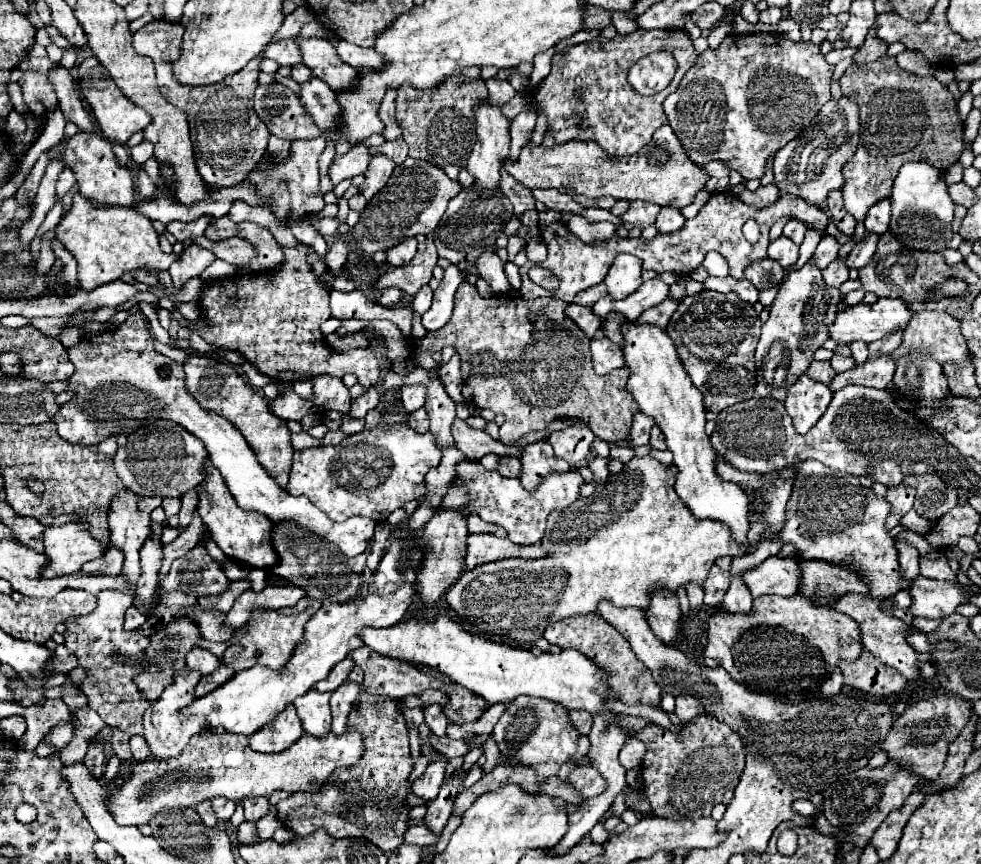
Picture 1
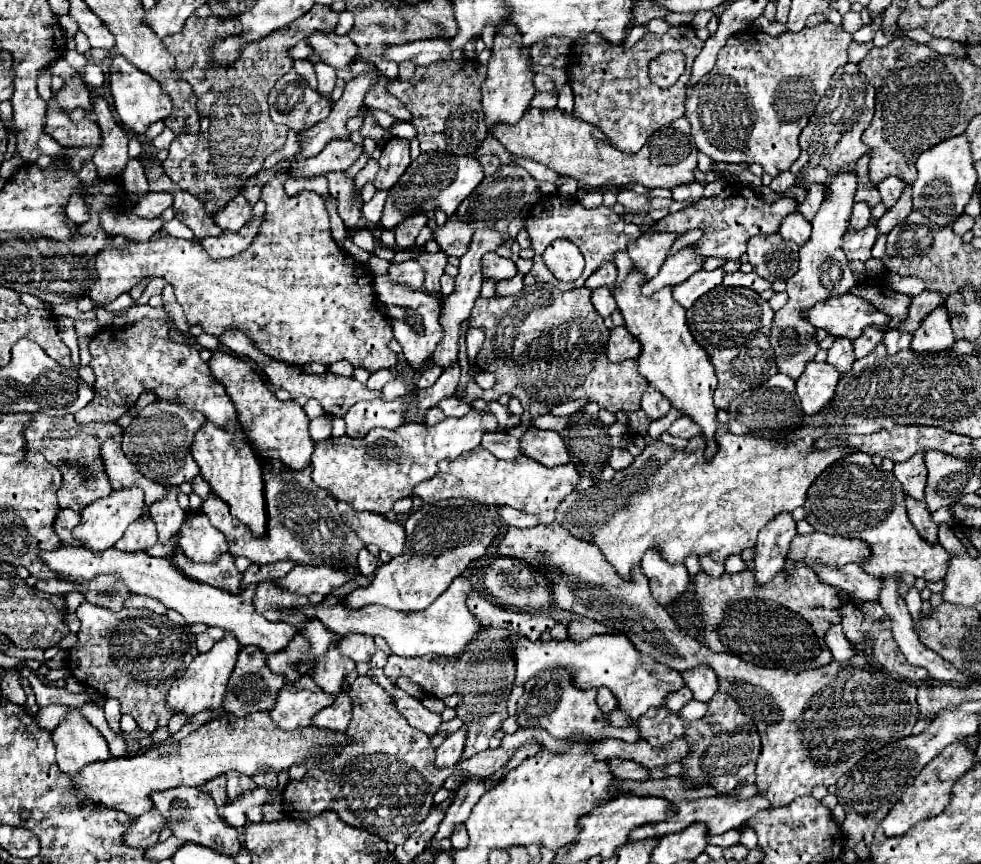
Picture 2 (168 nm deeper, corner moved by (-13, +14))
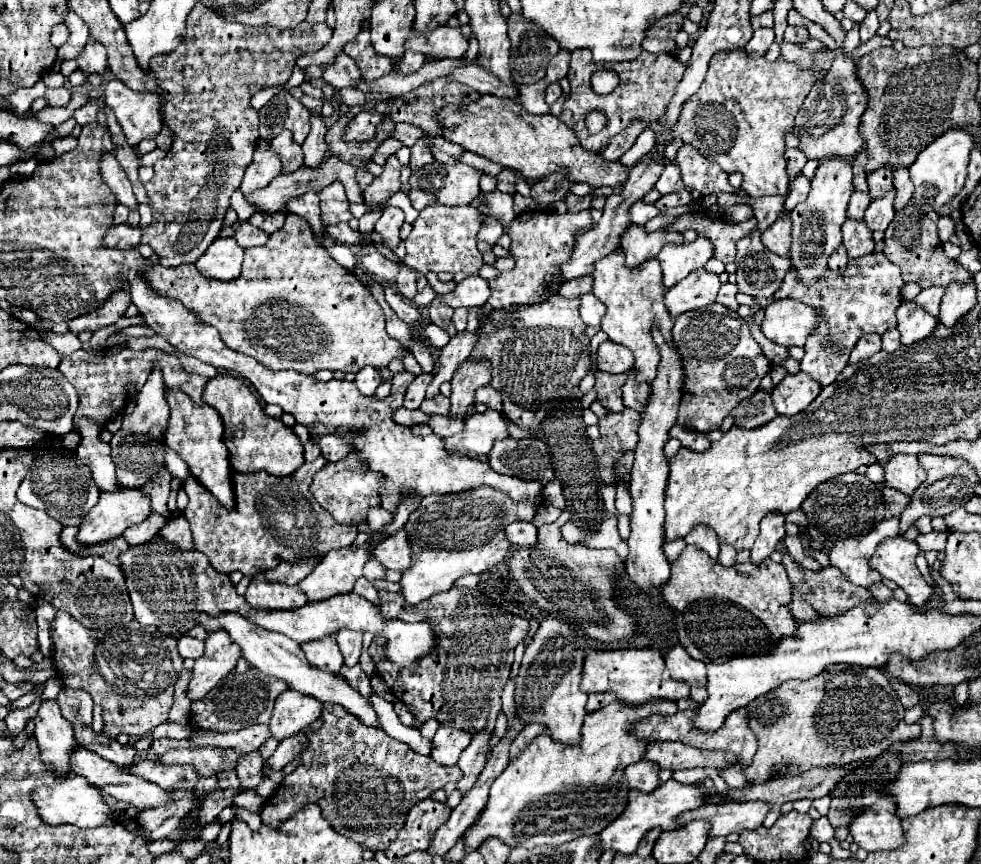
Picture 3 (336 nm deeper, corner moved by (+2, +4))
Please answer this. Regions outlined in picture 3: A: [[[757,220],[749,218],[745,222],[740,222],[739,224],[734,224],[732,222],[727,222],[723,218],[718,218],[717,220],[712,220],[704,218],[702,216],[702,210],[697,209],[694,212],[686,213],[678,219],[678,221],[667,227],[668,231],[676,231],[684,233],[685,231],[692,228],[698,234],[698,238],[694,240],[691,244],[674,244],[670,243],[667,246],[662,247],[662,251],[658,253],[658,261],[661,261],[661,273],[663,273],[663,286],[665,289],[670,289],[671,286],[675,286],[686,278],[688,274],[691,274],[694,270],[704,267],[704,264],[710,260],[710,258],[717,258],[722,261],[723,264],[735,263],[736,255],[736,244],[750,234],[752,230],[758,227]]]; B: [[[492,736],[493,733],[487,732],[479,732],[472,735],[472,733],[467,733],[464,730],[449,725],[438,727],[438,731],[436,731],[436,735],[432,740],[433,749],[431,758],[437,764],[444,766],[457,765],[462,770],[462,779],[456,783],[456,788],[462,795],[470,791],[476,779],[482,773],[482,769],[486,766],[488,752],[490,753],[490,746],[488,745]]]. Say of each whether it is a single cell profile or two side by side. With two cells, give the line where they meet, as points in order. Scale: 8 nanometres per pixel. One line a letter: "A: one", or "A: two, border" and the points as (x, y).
A: two, border (698, 236), (706, 237), (711, 242), (713, 257)
B: two, border (472, 735), (471, 740), (457, 759), (457, 764)

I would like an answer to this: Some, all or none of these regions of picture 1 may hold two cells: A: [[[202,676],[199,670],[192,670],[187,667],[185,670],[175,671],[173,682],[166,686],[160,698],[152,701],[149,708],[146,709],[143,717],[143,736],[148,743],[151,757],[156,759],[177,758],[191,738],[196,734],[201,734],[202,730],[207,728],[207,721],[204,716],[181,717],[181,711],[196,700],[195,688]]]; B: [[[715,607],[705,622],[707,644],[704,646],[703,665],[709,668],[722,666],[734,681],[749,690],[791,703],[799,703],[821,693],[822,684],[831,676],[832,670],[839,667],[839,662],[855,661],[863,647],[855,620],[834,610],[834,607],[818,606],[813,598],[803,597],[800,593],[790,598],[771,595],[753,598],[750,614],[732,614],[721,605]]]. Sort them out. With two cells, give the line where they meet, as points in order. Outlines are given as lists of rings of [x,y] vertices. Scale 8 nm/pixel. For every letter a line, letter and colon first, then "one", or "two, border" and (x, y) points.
A: one
B: one

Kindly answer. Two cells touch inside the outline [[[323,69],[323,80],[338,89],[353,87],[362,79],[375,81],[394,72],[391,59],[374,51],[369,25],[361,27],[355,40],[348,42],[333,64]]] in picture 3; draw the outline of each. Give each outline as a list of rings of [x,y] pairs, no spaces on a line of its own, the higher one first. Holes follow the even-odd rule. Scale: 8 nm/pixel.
[[[369,25],[361,27],[355,40],[351,40],[347,46],[344,46],[343,53],[353,58],[365,80],[375,81],[394,72],[391,59],[379,56],[374,51]]]
[[[340,53],[330,66],[323,67],[323,80],[334,88],[353,87],[355,83],[363,79],[356,62],[348,54]]]

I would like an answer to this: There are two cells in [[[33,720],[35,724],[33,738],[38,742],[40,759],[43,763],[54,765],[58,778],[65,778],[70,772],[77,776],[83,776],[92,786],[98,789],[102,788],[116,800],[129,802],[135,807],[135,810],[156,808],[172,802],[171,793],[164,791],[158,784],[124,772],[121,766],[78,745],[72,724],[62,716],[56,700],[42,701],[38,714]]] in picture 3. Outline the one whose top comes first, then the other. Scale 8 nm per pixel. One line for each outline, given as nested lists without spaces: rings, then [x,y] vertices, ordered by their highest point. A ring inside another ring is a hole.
[[[56,700],[42,701],[33,720],[33,738],[38,742],[41,761],[54,765],[58,778],[67,777],[72,754],[78,748],[72,724],[62,716]]]
[[[78,745],[75,753],[72,754],[70,772],[77,776],[83,776],[92,786],[98,789],[102,788],[104,792],[113,796],[116,800],[129,802],[135,807],[135,810],[156,808],[172,802],[171,793],[164,791],[158,784],[153,784],[153,782],[148,782],[144,778],[124,772],[121,766],[101,758],[100,755],[84,749],[84,746],[81,745]]]

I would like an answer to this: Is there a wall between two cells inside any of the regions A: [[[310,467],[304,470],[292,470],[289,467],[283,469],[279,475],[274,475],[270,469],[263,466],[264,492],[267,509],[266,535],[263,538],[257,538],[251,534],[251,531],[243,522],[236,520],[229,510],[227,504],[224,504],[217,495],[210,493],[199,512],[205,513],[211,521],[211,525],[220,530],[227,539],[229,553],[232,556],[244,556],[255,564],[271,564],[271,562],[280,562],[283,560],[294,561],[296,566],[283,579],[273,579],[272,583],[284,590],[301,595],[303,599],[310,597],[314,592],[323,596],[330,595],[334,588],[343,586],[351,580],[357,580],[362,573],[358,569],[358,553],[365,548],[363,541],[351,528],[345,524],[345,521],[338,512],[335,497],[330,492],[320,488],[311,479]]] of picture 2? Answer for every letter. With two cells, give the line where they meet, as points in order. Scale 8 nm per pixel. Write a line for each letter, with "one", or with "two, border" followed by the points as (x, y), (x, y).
A: two, border (296, 565), (327, 565), (343, 568), (352, 574), (352, 579)

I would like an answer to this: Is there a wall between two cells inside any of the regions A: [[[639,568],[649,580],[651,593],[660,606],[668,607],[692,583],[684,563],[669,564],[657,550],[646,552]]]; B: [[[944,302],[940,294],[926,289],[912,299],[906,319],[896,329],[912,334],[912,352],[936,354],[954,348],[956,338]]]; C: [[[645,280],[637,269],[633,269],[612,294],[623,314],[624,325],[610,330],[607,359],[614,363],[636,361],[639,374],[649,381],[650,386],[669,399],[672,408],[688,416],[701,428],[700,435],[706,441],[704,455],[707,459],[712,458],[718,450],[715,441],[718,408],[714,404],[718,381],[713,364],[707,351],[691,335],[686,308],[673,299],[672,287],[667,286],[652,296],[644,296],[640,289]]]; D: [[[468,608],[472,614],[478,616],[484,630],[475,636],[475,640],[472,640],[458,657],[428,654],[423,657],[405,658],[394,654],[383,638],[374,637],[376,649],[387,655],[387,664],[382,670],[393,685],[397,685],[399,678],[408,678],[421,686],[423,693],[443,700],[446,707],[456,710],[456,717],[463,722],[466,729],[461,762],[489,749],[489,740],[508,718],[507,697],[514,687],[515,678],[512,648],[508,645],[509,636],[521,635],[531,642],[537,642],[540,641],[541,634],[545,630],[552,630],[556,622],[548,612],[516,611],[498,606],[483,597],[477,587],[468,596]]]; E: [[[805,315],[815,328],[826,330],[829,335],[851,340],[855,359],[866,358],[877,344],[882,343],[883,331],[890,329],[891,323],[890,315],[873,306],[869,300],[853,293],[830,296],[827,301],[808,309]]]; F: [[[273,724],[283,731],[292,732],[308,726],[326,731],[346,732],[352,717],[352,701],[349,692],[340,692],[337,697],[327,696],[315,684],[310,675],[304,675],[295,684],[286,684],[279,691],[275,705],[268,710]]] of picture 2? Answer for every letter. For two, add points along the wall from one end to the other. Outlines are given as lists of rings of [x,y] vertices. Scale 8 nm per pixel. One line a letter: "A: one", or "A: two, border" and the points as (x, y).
A: one
B: two, border (942, 306), (931, 311), (920, 322), (912, 335)
C: two, border (624, 325), (640, 343), (640, 351), (636, 361)
D: one
E: two, border (882, 331), (877, 327), (867, 326), (852, 341)
F: two, border (334, 697), (331, 703), (323, 707), (312, 718), (312, 725)

